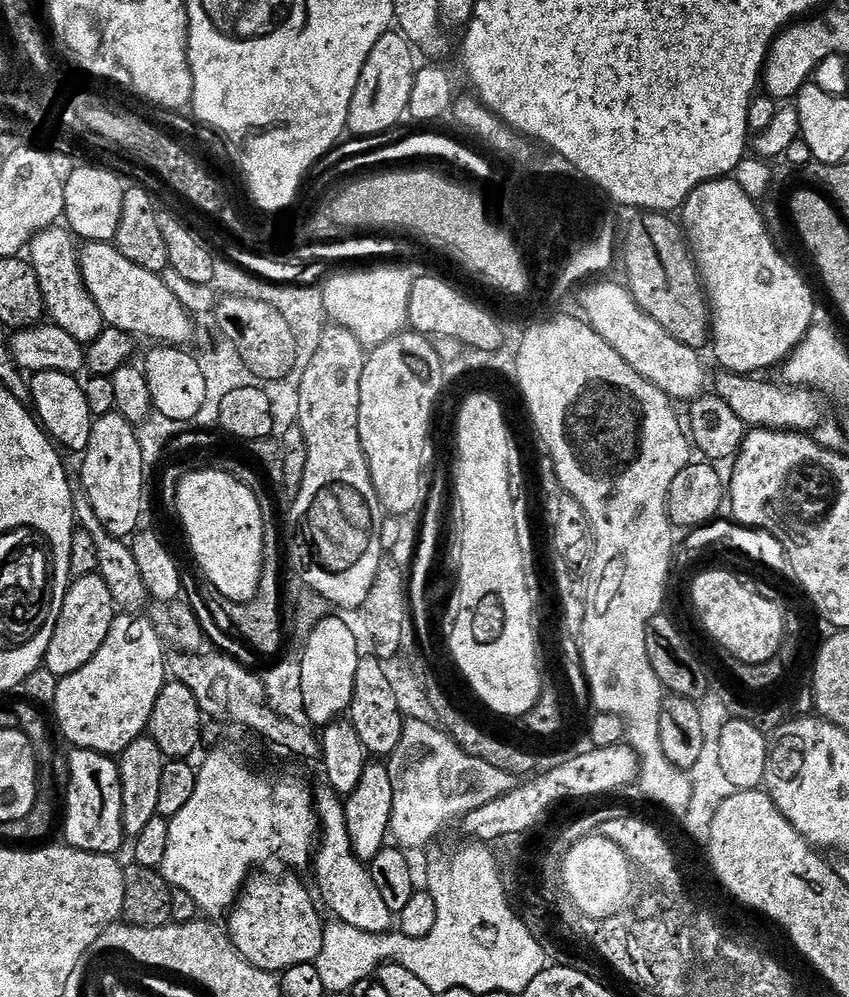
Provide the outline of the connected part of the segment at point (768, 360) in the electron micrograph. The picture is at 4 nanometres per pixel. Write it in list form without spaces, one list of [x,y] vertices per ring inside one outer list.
[[[725,178],[723,180],[711,180],[705,184],[699,184],[688,199],[682,205],[682,213],[684,212],[684,224],[682,220],[682,231],[686,237],[687,243],[690,245],[692,258],[696,266],[696,271],[700,273],[700,282],[704,289],[704,295],[708,301],[710,309],[710,348],[716,351],[716,360],[721,365],[723,371],[728,373],[736,373],[740,376],[749,376],[753,374],[762,374],[767,368],[783,365],[784,361],[792,355],[792,352],[798,345],[803,342],[805,334],[809,328],[813,327],[816,316],[816,300],[812,297],[812,292],[808,289],[808,284],[780,257],[778,249],[772,245],[772,240],[768,237],[768,228],[764,225],[764,220],[760,217],[757,201],[751,200],[746,194],[746,190],[742,190],[742,186],[735,178]]]

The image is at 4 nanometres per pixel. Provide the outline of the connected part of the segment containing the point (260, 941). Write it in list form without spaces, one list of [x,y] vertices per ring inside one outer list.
[[[272,876],[266,877],[265,880],[255,880],[245,887],[236,902],[236,907],[227,917],[229,920],[228,924],[226,923],[226,931],[232,937],[232,945],[242,954],[242,958],[246,958],[246,962],[262,969],[263,972],[273,974],[283,974],[289,968],[316,961],[323,948],[323,932],[326,924],[324,920],[320,921],[321,909],[314,896],[312,901],[311,894],[296,880],[275,880]]]

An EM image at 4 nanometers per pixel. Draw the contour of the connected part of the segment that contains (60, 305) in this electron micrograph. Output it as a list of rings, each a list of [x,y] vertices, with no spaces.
[[[67,227],[48,228],[32,240],[30,263],[38,274],[38,286],[44,295],[44,307],[51,323],[70,334],[70,338],[76,339],[80,345],[87,346],[102,335],[106,325],[103,314],[84,285],[80,273],[80,252],[75,243],[77,241]]]

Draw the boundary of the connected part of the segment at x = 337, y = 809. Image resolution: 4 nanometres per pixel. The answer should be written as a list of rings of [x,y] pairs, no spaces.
[[[325,791],[318,796],[320,833],[318,847],[314,852],[316,884],[320,887],[321,896],[319,899],[322,904],[324,899],[323,907],[328,907],[334,914],[332,916],[346,926],[354,926],[357,930],[374,935],[391,933],[394,928],[394,913],[390,906],[386,906],[382,894],[378,894],[378,886],[374,886],[371,871],[354,854],[341,797]]]

